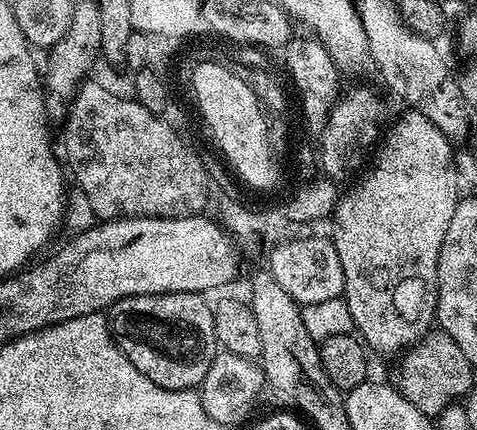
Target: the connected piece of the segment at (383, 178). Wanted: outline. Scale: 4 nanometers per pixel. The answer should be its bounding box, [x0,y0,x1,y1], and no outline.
[331,111,459,354]

